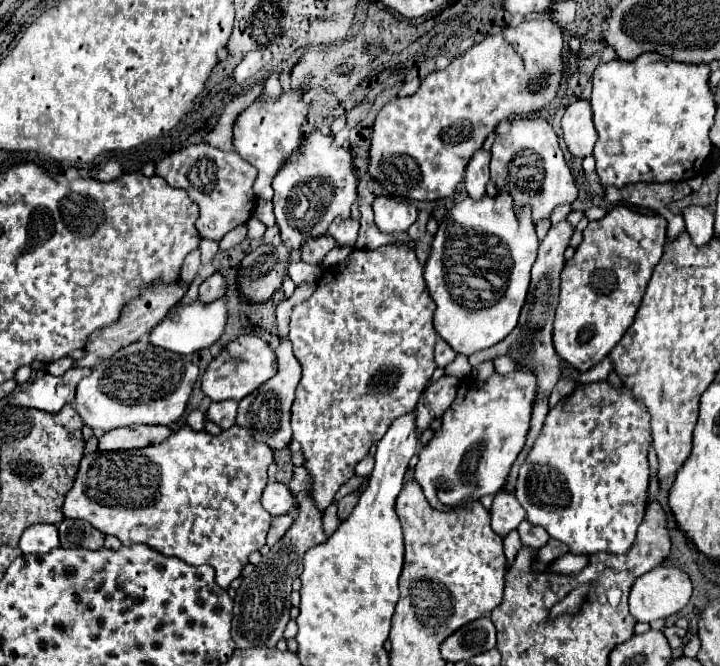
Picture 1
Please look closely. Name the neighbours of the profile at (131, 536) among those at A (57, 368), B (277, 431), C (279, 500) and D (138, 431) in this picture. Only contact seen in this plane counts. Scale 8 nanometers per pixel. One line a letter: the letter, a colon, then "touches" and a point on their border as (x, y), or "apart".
A: apart
B: touches (252, 434)
C: touches (261, 503)
D: touches (136, 448)

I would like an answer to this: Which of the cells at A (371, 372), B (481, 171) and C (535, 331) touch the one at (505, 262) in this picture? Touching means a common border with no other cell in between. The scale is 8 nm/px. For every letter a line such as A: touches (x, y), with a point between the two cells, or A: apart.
A: touches (431, 300)
B: touches (478, 198)
C: touches (521, 307)

